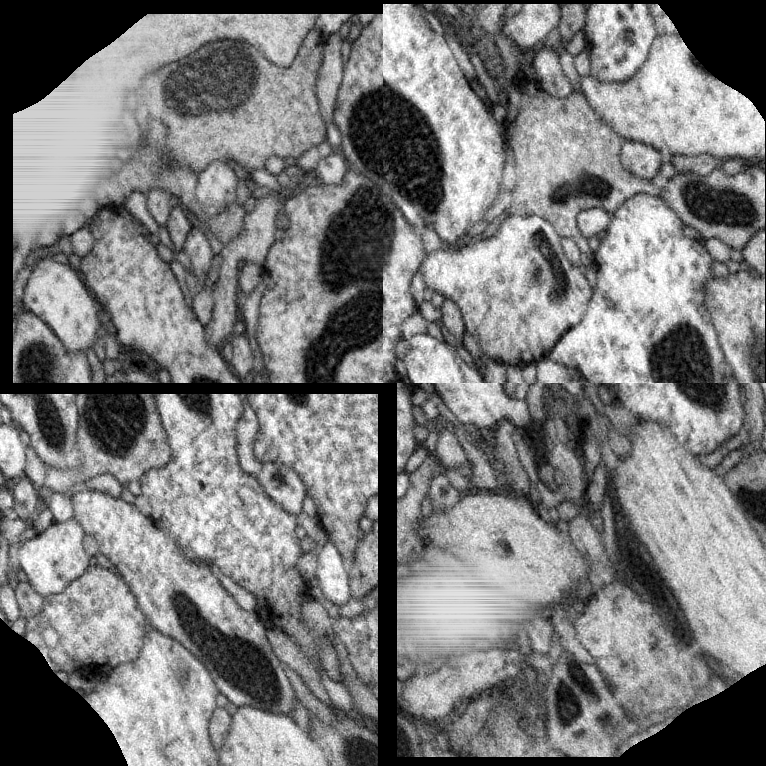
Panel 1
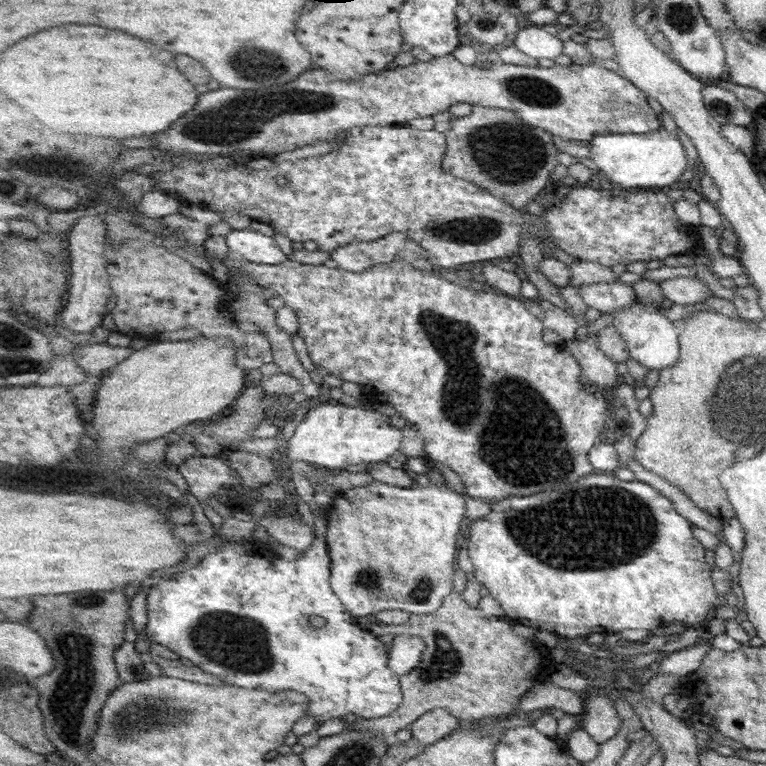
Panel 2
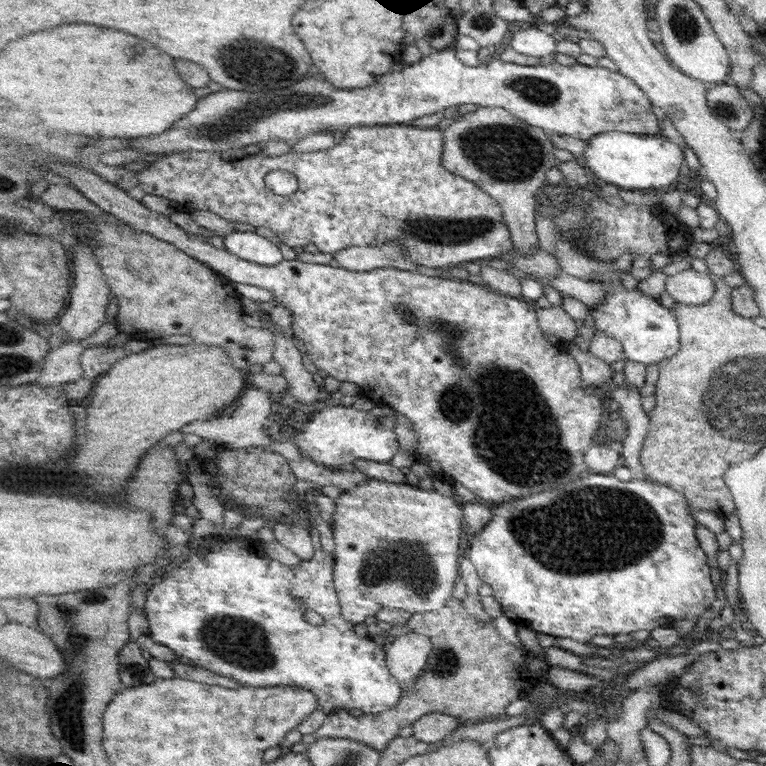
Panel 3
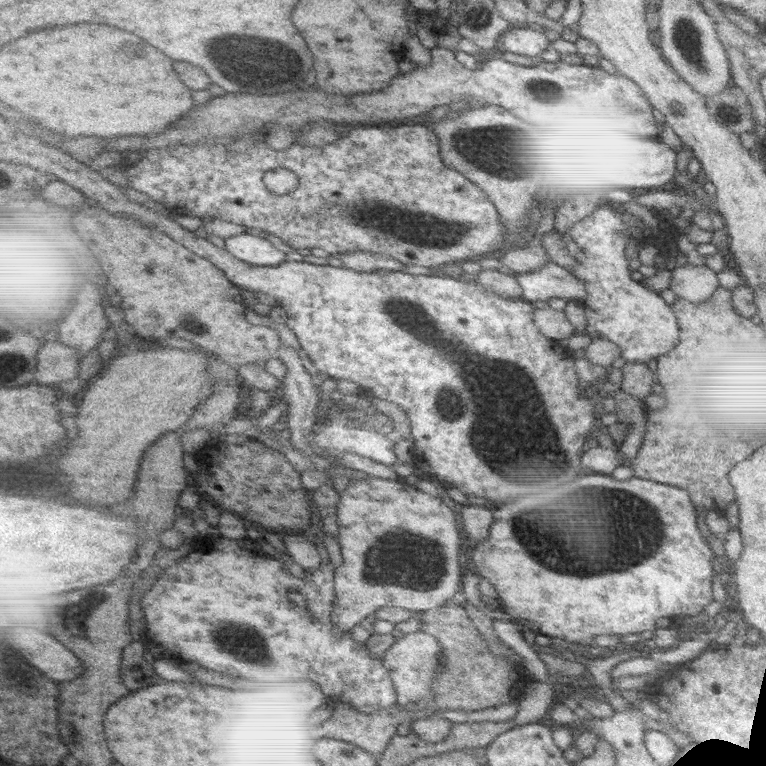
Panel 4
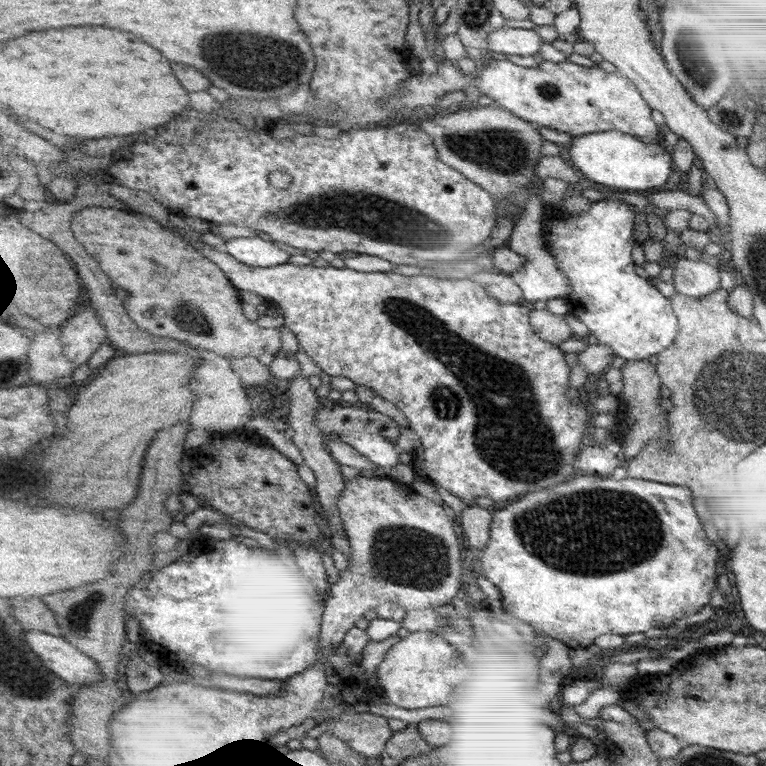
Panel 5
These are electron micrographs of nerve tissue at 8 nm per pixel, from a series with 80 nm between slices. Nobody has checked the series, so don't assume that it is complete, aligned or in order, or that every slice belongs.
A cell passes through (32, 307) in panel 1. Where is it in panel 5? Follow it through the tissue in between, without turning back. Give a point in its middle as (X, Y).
(611, 159)

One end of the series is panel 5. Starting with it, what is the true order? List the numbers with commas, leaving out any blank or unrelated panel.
5, 4, 3, 2, 1

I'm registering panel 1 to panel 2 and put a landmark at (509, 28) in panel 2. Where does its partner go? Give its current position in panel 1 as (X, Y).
(12, 486)

